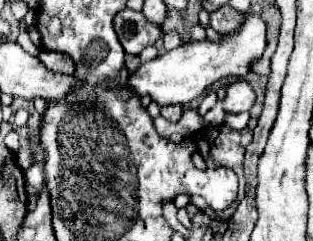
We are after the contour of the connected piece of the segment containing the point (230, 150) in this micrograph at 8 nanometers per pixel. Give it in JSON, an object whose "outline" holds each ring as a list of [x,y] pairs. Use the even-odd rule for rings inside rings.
{"outline":[[[221,124],[219,128],[209,128],[209,136],[213,136],[213,140],[197,140],[199,144],[199,152],[205,158],[205,164],[211,166],[229,166],[237,172],[239,178],[239,196],[233,202],[231,210],[237,208],[237,204],[243,200],[245,196],[245,178],[243,178],[243,154],[247,144],[251,142],[253,130],[243,128],[243,130],[233,130],[225,124]]]}

